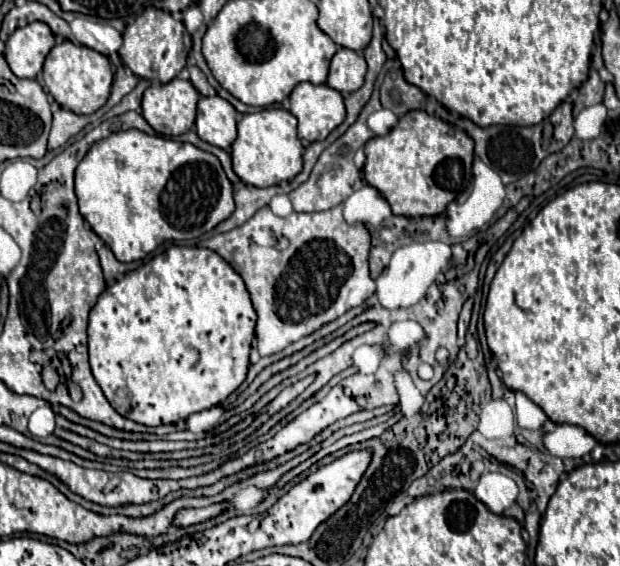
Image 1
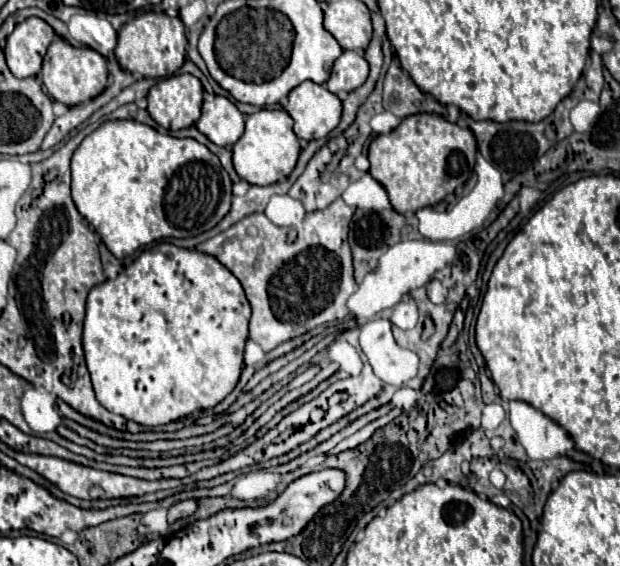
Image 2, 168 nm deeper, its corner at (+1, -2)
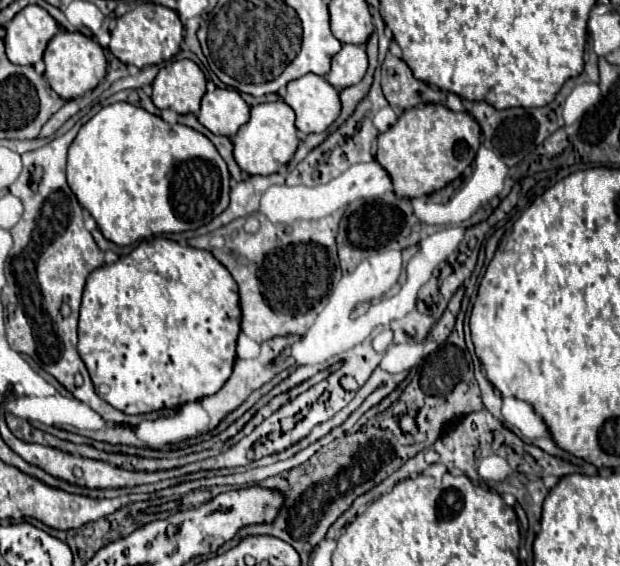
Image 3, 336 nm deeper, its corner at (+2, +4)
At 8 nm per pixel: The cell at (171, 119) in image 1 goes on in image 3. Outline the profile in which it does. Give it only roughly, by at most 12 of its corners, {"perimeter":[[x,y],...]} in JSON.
{"perimeter":[[191,60],[167,62],[151,100],[159,110],[199,112],[205,76]]}

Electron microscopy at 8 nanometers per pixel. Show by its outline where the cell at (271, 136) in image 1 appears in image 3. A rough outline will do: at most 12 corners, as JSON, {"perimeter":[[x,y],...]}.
{"perimeter":[[283,100],[253,106],[233,138],[251,176],[279,172],[299,136]]}

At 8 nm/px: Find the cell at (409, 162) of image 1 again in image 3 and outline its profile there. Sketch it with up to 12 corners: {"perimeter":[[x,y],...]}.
{"perimeter":[[443,104],[405,110],[377,136],[397,196],[459,178],[479,124]]}

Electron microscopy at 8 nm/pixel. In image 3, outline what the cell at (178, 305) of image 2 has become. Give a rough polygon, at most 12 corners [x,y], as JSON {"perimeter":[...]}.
{"perimeter":[[151,238],[89,274],[77,350],[149,414],[233,372],[239,286]]}

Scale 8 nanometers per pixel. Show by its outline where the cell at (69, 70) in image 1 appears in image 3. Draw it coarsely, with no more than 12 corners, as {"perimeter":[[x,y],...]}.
{"perimeter":[[57,32],[45,78],[63,98],[91,92],[107,72],[103,48]]}

